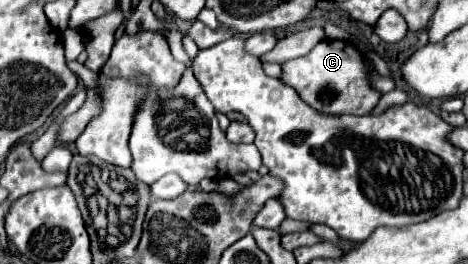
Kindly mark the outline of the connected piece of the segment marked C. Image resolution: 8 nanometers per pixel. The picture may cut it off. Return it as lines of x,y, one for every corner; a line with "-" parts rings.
343,40
319,42
309,54
299,56
295,60
287,60
283,64
281,80
295,88
297,94
315,110
325,114
369,114
379,94
367,86
367,78
363,78
363,58
359,58
359,50

